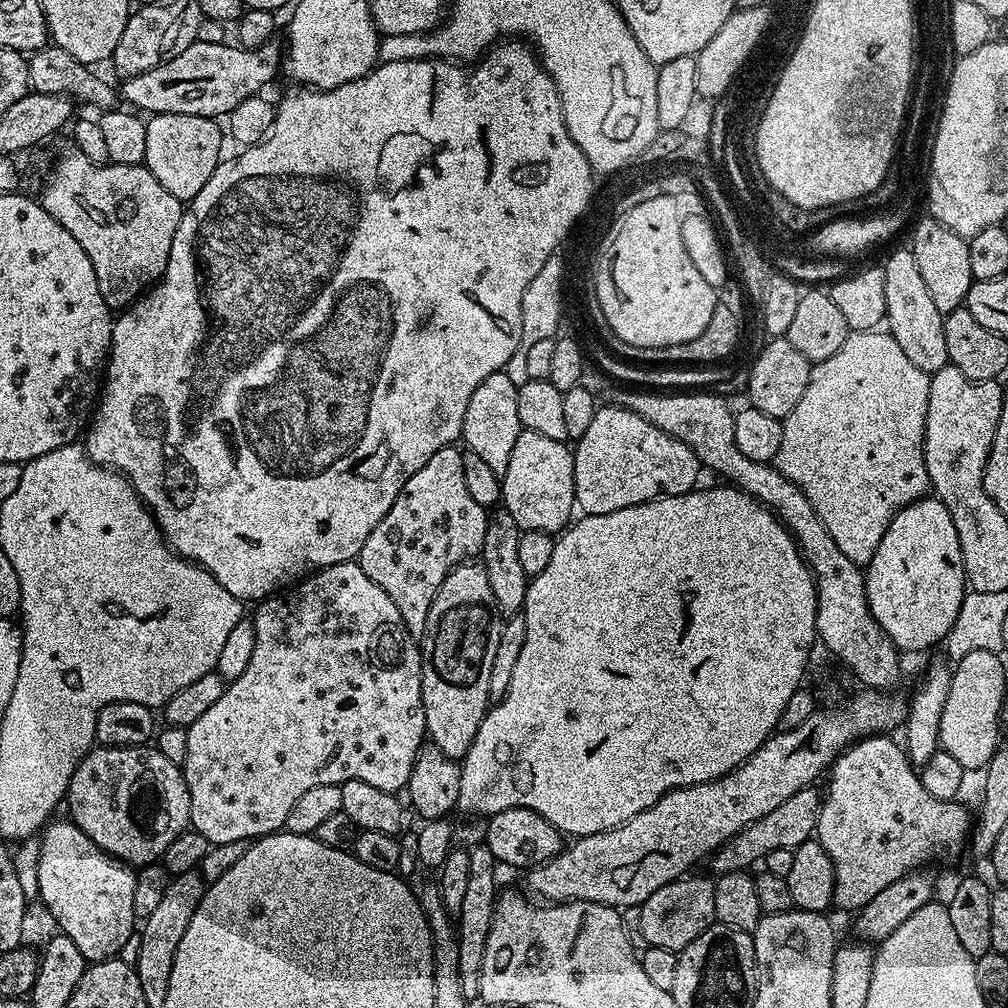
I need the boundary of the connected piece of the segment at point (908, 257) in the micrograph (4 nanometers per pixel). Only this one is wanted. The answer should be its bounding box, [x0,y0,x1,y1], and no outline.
[882,247,949,374]

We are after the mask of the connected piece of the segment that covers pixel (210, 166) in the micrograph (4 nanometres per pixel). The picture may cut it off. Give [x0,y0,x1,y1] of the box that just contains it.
[144,113,223,202]

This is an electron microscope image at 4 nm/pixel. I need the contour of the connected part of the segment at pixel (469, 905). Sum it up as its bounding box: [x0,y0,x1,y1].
[454,843,498,1002]

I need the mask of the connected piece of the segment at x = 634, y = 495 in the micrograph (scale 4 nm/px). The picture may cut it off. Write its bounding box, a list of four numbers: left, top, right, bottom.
[574,407,702,515]

